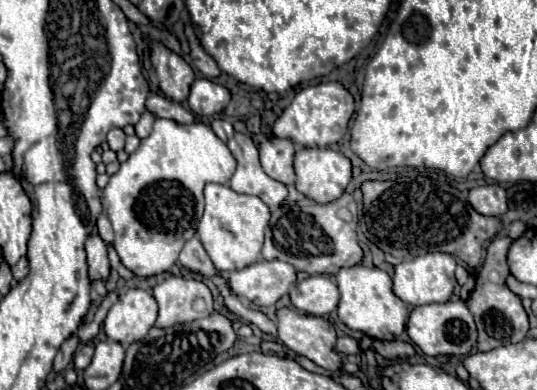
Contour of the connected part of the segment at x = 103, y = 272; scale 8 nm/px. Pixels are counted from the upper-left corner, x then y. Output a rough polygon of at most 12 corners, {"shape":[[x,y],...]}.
{"shape":[[100,235],[86,241],[90,281],[106,281],[110,261]]}

